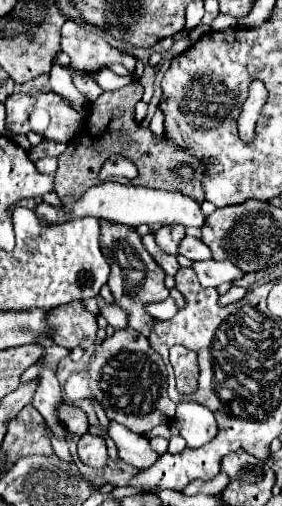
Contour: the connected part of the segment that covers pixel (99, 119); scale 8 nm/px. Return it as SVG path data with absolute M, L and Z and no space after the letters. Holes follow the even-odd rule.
M131 85L121 87L117 91L105 91L93 105L91 105L91 115L85 117L87 123L87 135L91 141L71 141L67 143L67 151L59 155L59 167L55 173L55 193L59 195L61 203L71 203L79 199L89 187L97 185L97 175L101 165L113 155L119 153L127 159L131 159L139 171L139 175L131 181L133 185L143 185L143 187L155 187L155 189L167 189L167 191L179 191L187 197L193 197L197 203L203 203L203 191L201 191L201 177L205 170L203 163L195 156L189 155L183 148L176 145L169 145L169 141L155 139L153 133L133 121L135 113L135 93L131 99ZM180 164L191 165L198 171L199 177L194 183L183 181L179 175L175 175L175 167Z

